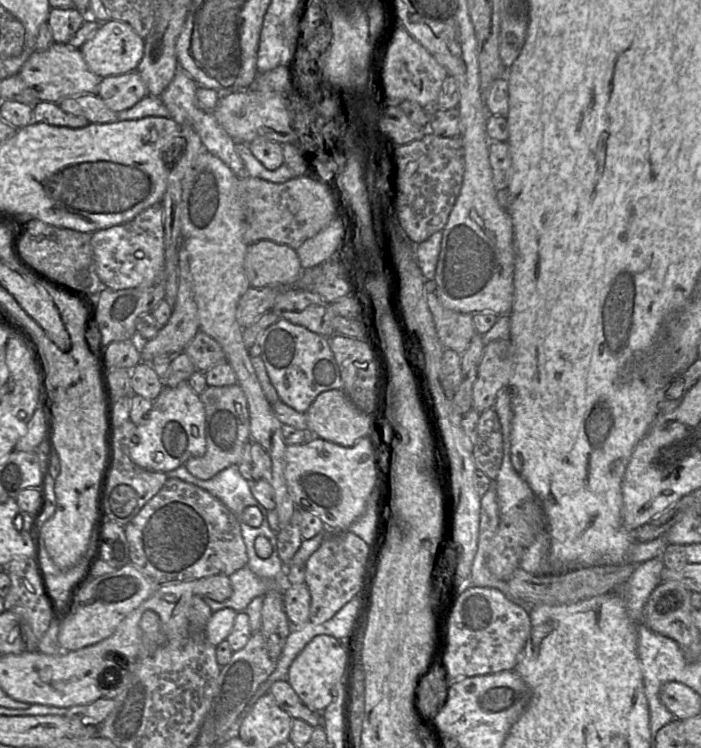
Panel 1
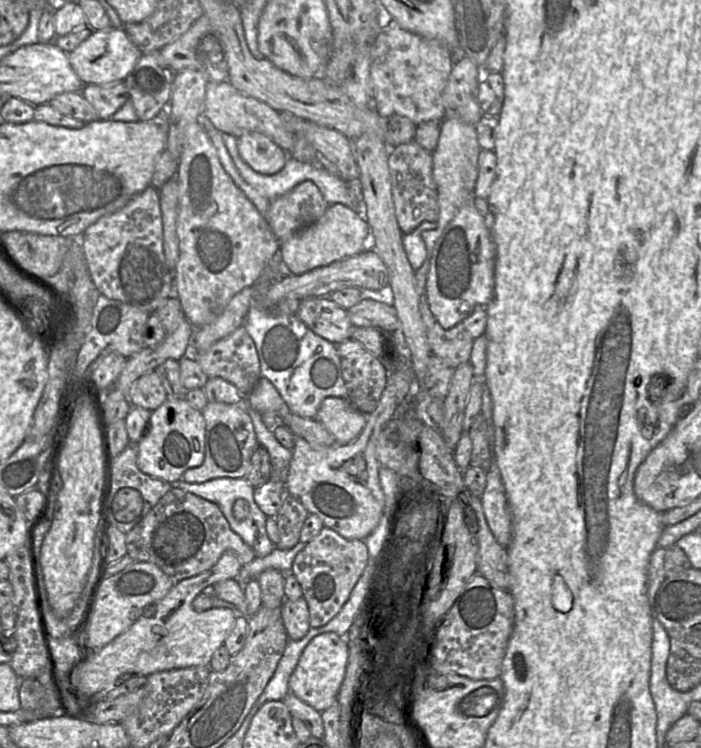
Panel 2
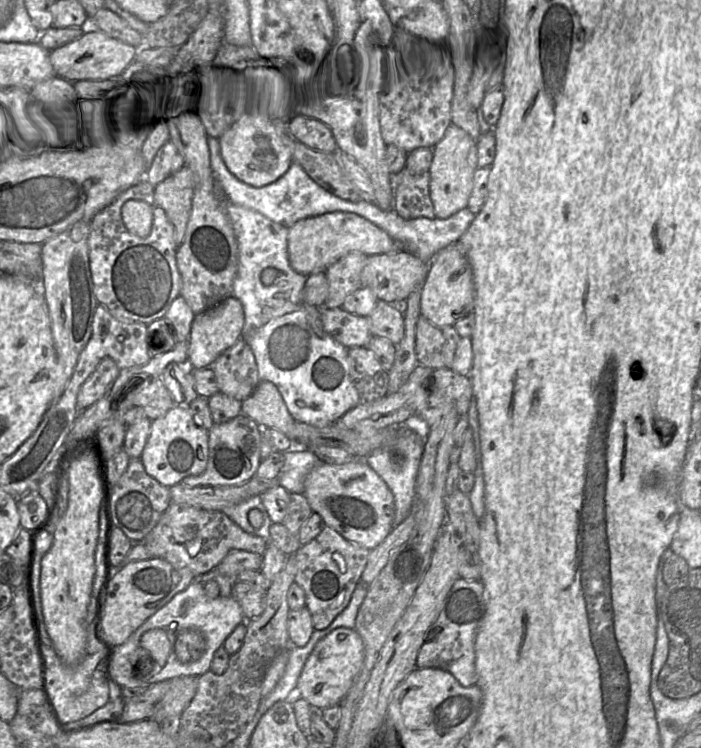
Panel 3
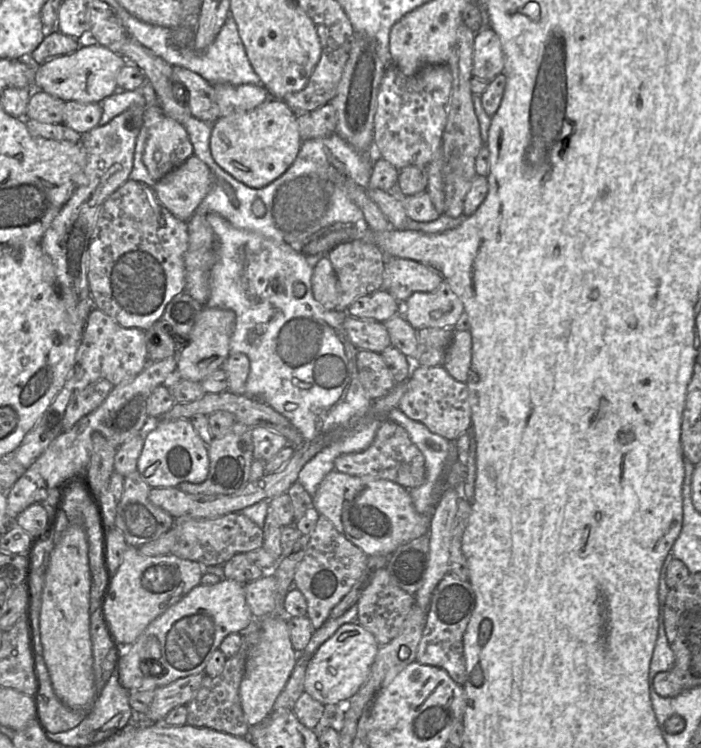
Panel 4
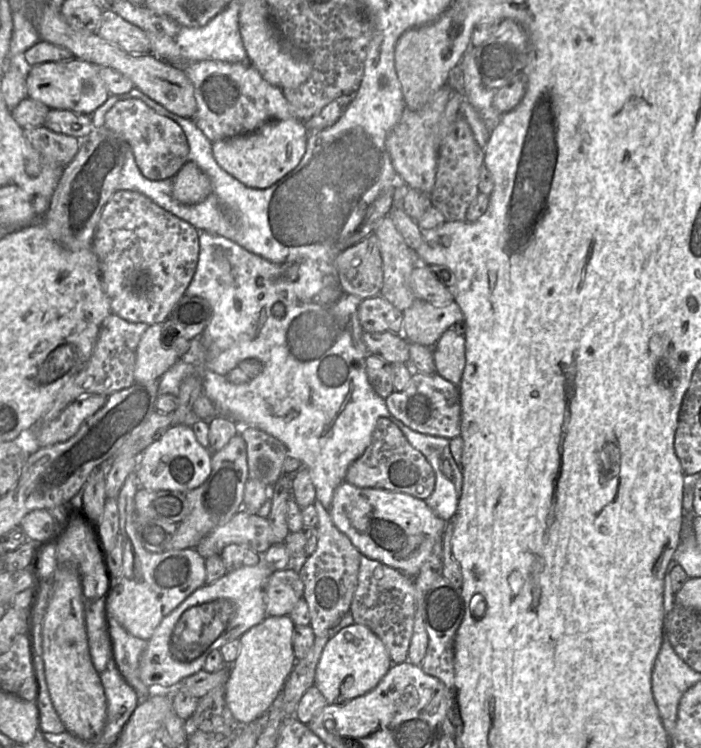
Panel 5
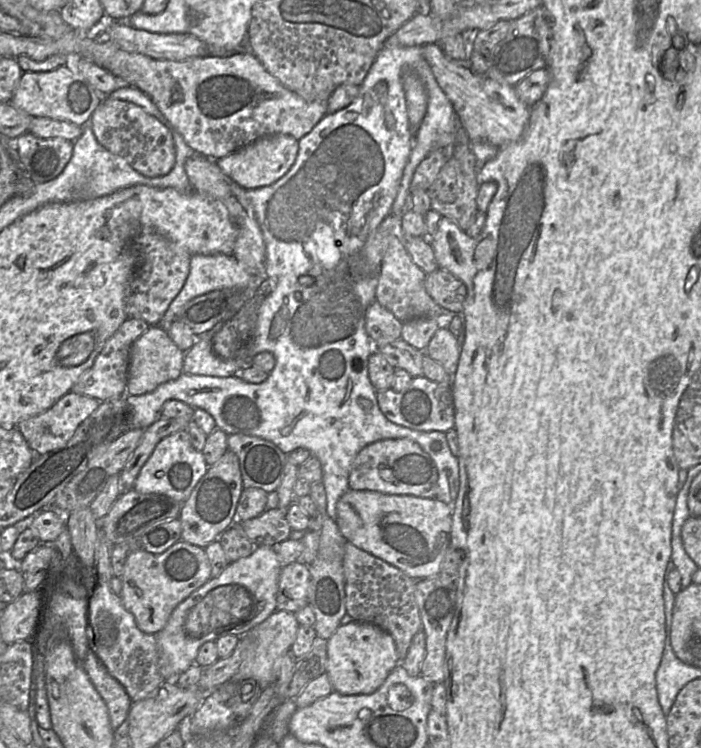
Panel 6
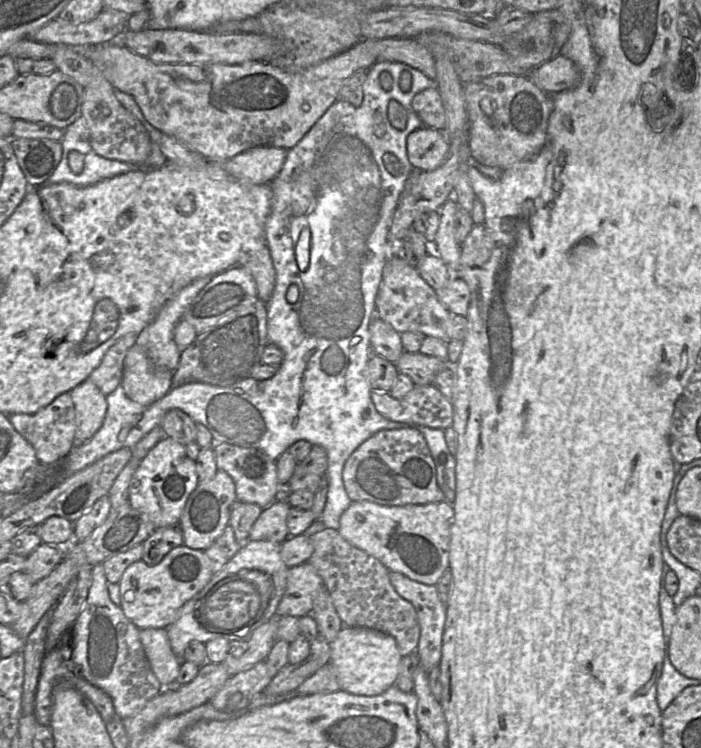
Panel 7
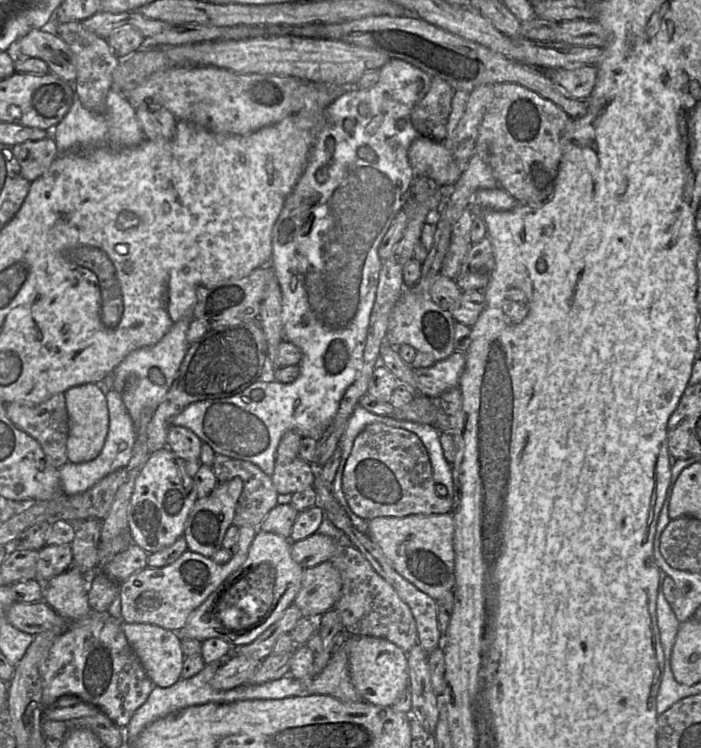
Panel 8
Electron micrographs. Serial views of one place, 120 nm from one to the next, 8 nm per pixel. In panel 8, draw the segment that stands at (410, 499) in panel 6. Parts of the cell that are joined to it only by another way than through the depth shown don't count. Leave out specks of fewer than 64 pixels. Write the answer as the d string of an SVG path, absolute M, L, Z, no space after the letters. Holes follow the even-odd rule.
M451 513L446 514L414 514L406 517L376 517L367 521L367 535L381 549L392 567L403 578L412 583L420 591L434 600L441 598L447 591L453 591L454 575L454 521Z

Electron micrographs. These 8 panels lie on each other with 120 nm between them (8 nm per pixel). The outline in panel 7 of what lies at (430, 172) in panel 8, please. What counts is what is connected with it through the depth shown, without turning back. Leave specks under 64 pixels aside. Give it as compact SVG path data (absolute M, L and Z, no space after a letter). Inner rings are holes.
M423 127L407 137L407 156L415 169L422 172L435 170L444 163L448 154L448 139L444 132Z

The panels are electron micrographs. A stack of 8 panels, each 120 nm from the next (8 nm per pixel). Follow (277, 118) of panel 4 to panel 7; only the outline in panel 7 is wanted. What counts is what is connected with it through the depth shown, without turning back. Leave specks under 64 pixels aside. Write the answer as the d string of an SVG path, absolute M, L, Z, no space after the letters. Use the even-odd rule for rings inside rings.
M259 145L227 159L223 167L229 175L240 181L268 184L281 171L287 151L272 145Z

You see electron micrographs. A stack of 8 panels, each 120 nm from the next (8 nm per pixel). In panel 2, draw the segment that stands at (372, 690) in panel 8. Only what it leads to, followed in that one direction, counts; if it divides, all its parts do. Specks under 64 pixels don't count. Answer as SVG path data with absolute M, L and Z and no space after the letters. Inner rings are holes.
M326 632L314 637L302 652L289 678L290 692L316 711L326 710L337 700L348 657L348 644L335 632Z

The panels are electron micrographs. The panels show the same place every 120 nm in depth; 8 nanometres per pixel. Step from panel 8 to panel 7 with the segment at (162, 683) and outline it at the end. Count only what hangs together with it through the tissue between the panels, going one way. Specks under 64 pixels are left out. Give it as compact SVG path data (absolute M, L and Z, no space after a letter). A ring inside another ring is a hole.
M139 629L139 639L151 669L162 687L173 687L179 675L182 659L172 651L167 629Z

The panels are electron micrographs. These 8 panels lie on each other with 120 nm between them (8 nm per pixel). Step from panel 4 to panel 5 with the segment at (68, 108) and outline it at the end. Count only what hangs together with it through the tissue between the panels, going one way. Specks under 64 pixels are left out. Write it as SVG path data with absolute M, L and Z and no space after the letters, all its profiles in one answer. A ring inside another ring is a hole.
M51 109L43 125L54 132L76 138L84 138L95 128L91 115L64 109Z

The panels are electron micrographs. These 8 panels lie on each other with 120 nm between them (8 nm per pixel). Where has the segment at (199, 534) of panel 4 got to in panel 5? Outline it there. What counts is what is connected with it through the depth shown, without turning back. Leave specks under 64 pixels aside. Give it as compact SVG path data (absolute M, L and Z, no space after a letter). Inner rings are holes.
M240 510L228 522L205 535L195 549L207 559L221 555L223 549L230 544L248 545L255 552L264 554L274 545L274 534L268 518Z

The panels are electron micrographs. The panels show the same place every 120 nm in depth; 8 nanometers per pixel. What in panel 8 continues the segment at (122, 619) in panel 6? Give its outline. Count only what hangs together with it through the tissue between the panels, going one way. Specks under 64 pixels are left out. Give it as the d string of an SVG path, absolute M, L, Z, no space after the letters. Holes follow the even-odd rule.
M93 610L84 619L69 622L69 627L55 640L43 663L42 713L60 696L71 694L99 707L117 726L125 728L129 724L133 713L147 700L155 685L130 647L121 629L121 622L108 611Z

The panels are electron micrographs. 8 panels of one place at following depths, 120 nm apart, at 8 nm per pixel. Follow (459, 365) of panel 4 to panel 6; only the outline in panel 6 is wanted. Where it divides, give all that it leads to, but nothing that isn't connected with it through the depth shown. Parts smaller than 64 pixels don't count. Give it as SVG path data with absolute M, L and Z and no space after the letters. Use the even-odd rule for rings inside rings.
M439 328L432 336L424 352L440 363L451 377L454 376L459 361L461 346L448 328Z

